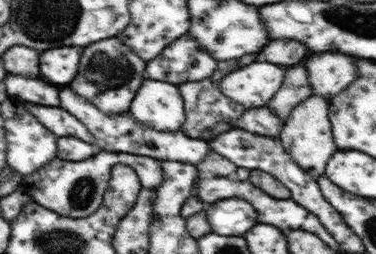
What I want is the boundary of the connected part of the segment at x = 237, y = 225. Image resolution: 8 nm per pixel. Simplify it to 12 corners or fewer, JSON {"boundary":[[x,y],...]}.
{"boundary":[[225,198],[205,210],[219,236],[243,237],[258,223],[255,207]]}

